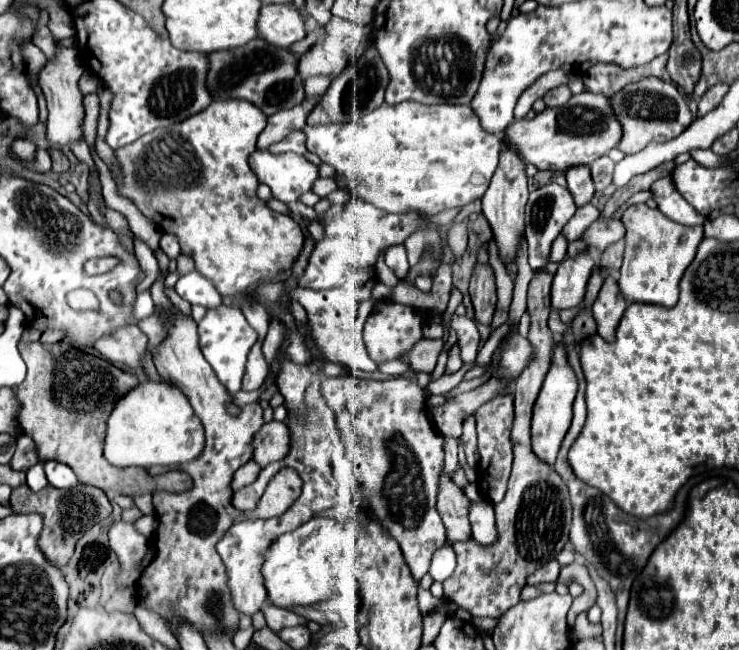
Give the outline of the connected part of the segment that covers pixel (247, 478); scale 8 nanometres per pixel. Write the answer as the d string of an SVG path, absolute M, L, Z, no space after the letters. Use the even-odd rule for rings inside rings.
M248 461L244 467L240 467L236 473L234 473L234 481L232 481L232 489L238 491L240 487L246 487L250 485L256 477L258 477L258 471L260 471L260 465L256 461Z

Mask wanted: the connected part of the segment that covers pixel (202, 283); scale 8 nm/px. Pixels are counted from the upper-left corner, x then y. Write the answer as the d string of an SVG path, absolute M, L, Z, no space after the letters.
M198 271L180 277L176 283L176 293L192 305L202 305L206 309L218 307L222 303L222 295L214 289L214 285L208 279L200 277Z

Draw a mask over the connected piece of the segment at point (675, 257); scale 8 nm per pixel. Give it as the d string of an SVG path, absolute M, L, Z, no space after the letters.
M630 205L624 211L622 221L626 227L626 253L618 279L622 297L626 303L674 307L680 295L680 279L704 239L704 227L684 227L646 205Z

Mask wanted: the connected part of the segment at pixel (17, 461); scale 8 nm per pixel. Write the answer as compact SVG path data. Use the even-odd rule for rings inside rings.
M22 435L18 439L18 445L16 445L16 453L10 461L10 467L16 469L16 471L24 471L32 465L40 463L40 457L36 453L36 445L34 445L34 439L28 437L28 435Z

